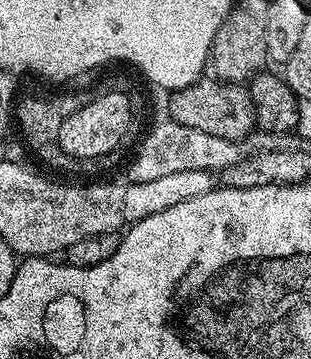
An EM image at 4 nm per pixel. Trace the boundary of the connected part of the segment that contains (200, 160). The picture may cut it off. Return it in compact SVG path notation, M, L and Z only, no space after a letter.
M164 125L160 129L154 131L154 135L146 141L142 153L140 153L140 161L134 165L132 173L136 179L152 179L152 177L160 177L166 175L170 171L178 171L178 169L192 170L208 170L218 173L226 168L241 164L250 156L255 154L253 136L245 137L240 141L232 141L228 139L219 139L216 135L205 134L204 131L195 129L184 129L178 125Z

